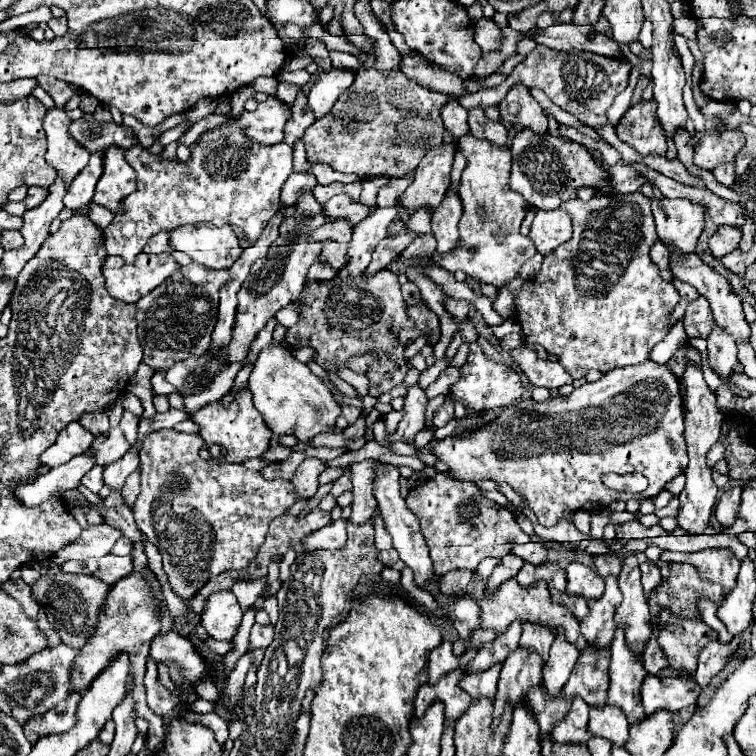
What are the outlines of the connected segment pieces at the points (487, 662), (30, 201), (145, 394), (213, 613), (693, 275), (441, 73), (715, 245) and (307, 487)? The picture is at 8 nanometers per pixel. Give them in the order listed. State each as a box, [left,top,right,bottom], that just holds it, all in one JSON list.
[[466,621,522,673],[24,187,48,209],[128,363,156,420],[200,591,242,641],[672,253,750,343],[400,55,468,97],[710,225,742,257],[290,457,326,497]]

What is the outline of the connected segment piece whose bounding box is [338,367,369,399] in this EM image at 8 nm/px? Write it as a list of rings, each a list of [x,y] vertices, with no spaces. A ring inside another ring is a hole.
[[[347,367],[338,369],[339,377],[352,385],[358,393],[358,397],[362,399],[369,393],[369,381],[364,374],[358,374]]]

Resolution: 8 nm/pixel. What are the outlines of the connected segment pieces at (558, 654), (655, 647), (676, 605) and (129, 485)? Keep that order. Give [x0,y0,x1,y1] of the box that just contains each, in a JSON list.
[[544,631,580,695],[644,627,668,675],[650,563,720,625],[122,469,140,509]]

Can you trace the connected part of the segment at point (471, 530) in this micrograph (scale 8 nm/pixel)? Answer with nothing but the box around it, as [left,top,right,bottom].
[406,473,530,577]

